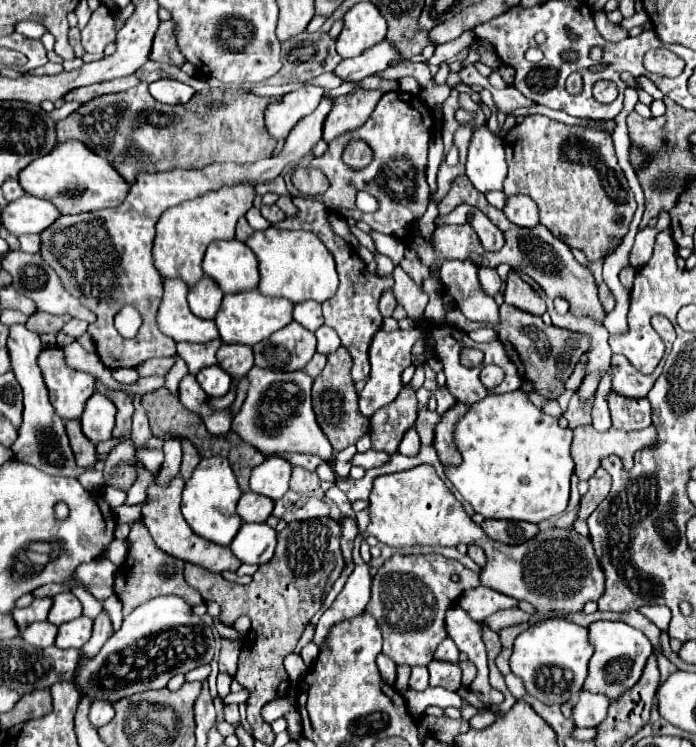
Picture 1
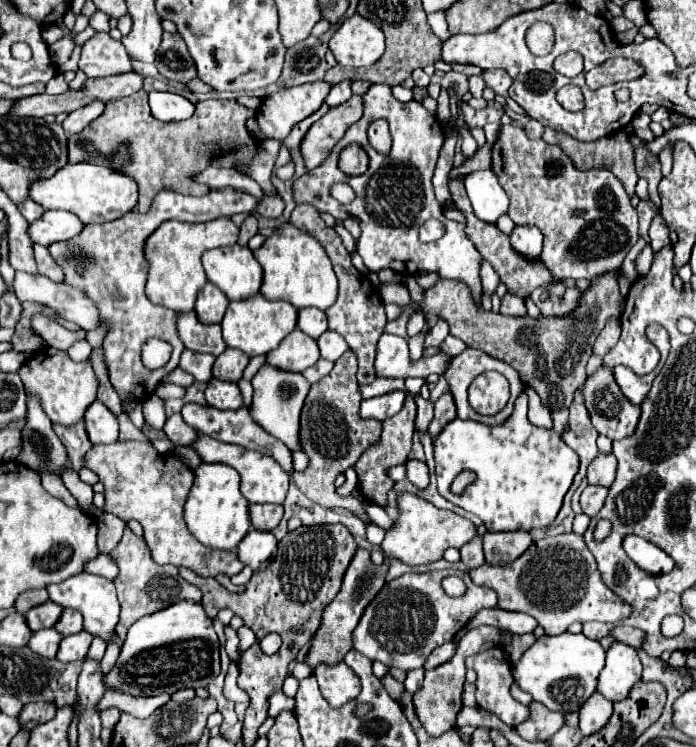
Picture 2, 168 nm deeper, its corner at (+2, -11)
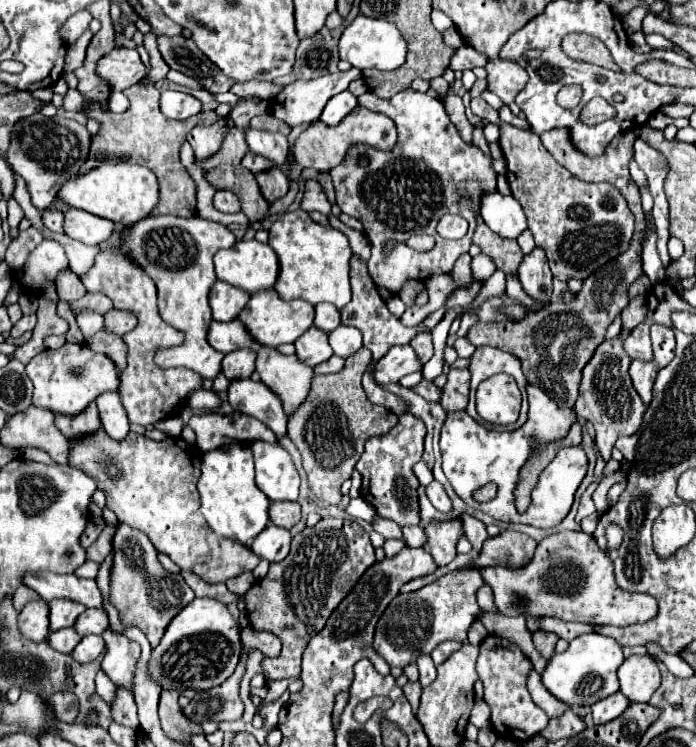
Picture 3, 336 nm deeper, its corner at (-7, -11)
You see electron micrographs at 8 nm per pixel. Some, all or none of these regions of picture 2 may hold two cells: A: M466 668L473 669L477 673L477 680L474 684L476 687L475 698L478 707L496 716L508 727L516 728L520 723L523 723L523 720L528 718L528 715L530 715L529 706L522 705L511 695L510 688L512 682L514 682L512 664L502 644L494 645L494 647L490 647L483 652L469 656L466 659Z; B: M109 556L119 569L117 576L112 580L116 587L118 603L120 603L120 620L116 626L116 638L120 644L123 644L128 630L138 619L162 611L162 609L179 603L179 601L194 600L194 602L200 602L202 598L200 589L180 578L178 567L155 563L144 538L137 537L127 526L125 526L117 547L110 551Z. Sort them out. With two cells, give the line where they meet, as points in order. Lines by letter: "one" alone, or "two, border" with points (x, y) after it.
A: one
B: one

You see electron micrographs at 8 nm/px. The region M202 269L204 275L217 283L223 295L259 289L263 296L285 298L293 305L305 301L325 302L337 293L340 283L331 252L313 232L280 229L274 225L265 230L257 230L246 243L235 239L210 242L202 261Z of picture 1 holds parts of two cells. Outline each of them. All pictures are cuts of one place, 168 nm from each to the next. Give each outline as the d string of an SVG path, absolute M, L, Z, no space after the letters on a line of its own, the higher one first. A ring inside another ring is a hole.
M270 225L246 240L258 260L258 289L263 296L280 297L290 303L325 302L337 293L340 283L333 256L313 232L280 229Z
M235 239L210 242L202 269L223 295L258 289L258 260L247 243Z

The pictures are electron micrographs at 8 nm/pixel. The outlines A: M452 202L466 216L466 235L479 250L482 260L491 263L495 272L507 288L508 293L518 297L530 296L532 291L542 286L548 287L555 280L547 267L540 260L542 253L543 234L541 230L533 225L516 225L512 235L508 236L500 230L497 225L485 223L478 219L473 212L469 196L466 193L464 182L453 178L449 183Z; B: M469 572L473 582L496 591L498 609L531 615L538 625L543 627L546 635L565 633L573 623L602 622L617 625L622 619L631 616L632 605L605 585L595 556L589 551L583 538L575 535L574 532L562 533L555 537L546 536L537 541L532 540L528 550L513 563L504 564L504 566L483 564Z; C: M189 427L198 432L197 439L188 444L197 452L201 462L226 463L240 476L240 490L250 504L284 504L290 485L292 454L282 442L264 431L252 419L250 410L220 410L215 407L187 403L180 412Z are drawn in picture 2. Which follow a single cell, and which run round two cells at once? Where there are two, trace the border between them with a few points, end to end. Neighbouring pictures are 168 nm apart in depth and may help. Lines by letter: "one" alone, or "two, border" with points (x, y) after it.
A: two, border (510, 236), (509, 244), (514, 250), (525, 259), (539, 261)
B: one
C: two, border (198, 434), (259, 450), (269, 455), (287, 474)

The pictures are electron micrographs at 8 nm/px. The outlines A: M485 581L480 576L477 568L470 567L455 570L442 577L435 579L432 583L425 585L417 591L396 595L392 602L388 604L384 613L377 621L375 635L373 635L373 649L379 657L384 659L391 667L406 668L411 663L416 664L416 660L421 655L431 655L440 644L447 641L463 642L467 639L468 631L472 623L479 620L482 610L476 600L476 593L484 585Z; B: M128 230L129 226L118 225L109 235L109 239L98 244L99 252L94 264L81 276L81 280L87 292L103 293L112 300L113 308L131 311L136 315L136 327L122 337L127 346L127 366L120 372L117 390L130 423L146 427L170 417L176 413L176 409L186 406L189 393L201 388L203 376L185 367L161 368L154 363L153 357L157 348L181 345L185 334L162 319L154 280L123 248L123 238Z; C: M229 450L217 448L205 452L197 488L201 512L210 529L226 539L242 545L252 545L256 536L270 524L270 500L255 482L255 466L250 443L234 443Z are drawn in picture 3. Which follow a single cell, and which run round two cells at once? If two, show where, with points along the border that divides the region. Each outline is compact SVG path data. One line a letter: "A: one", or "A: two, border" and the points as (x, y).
A: one
B: one
C: one

